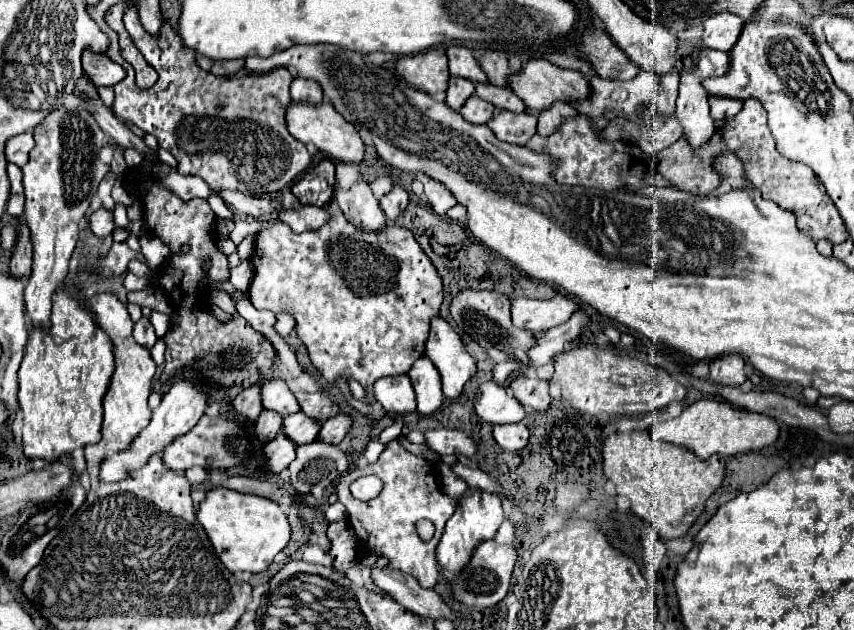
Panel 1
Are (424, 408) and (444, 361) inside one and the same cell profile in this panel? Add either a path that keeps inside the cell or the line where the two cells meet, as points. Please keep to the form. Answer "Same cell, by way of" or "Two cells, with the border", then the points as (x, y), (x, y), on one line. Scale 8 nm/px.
Two cells, with the border (424, 355), (433, 362), (441, 375), (442, 391), (446, 401)

